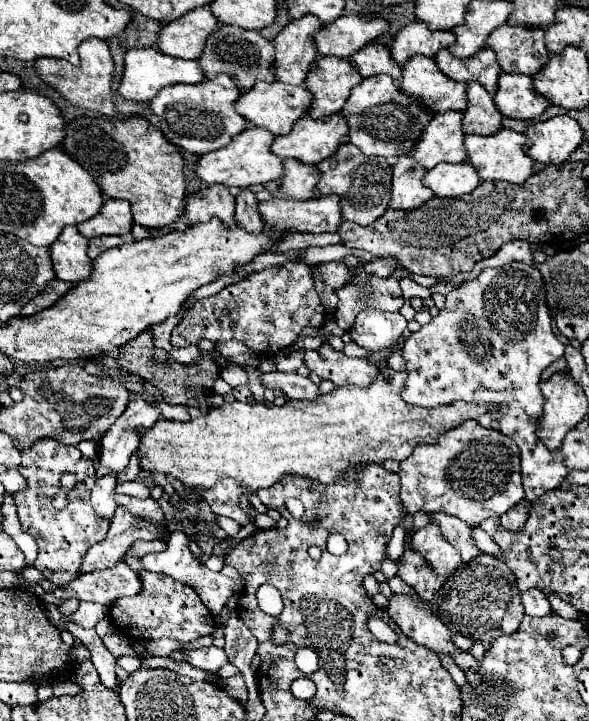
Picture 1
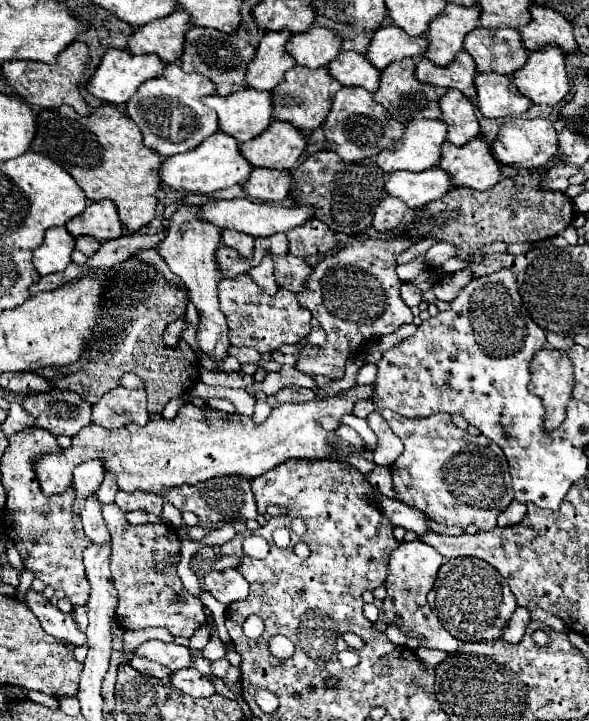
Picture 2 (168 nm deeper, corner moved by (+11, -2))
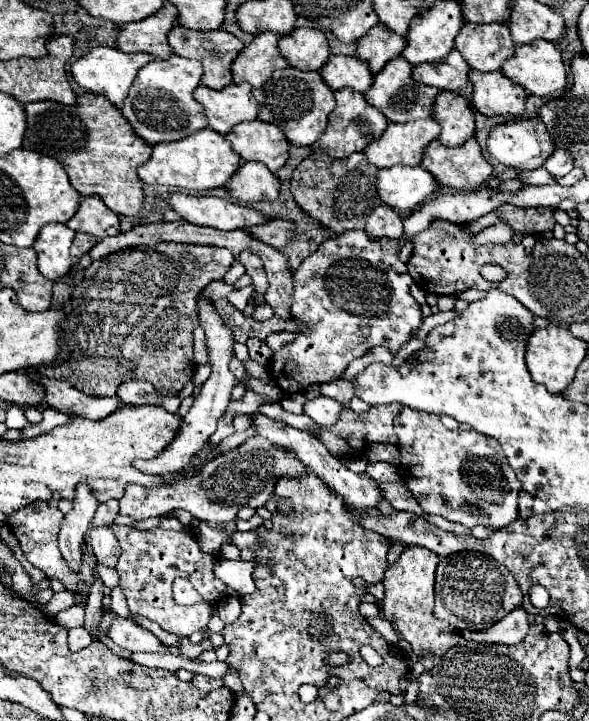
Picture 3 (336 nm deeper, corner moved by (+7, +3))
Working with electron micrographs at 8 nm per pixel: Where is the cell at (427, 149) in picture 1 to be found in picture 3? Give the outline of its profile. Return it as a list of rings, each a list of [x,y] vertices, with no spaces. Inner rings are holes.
[[[432,118],[406,124],[390,124],[378,140],[364,148],[364,154],[378,168],[390,168],[396,164],[418,166],[424,148],[434,138],[438,138],[438,134],[440,126],[436,126]]]

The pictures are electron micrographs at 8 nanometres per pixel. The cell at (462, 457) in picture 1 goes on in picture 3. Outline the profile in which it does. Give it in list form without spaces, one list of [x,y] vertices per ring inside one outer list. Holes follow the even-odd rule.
[[[402,408],[400,416],[394,420],[396,434],[400,438],[400,478],[410,488],[418,504],[426,514],[440,514],[450,522],[460,522],[466,528],[486,526],[488,530],[500,530],[518,518],[518,492],[520,480],[516,478],[514,470],[510,468],[500,444],[494,442],[490,436],[476,434],[476,430],[448,430],[442,426],[436,414],[424,414],[420,410]]]

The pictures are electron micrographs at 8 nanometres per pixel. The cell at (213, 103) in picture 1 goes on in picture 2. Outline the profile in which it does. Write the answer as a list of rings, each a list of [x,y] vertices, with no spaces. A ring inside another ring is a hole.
[[[166,65],[162,77],[150,79],[138,87],[136,95],[128,101],[128,117],[140,127],[144,135],[144,145],[154,149],[160,157],[170,157],[178,153],[192,151],[204,139],[208,139],[218,129],[218,119],[212,109],[202,105],[202,97],[214,95],[216,85],[198,73],[184,73],[180,65]]]

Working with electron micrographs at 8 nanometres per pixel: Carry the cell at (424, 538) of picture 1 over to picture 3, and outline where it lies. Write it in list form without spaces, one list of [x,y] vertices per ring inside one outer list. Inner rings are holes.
[[[406,546],[400,554],[398,562],[384,572],[384,618],[396,626],[396,630],[404,636],[404,640],[412,646],[416,656],[442,656],[446,650],[460,642],[460,632],[448,624],[446,620],[438,620],[434,616],[434,572],[436,572],[438,556],[428,548]]]

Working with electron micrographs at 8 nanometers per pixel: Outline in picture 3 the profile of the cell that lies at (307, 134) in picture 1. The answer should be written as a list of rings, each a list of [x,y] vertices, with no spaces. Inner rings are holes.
[[[262,120],[240,122],[228,134],[226,140],[232,142],[234,152],[242,160],[254,160],[266,164],[272,172],[288,160],[288,140],[282,130],[276,130],[274,124],[264,124]]]

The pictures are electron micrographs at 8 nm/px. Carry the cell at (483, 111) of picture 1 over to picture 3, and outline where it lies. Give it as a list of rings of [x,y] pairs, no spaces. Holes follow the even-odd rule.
[[[438,92],[432,118],[440,124],[438,142],[442,144],[460,146],[474,136],[474,110],[460,94]]]

